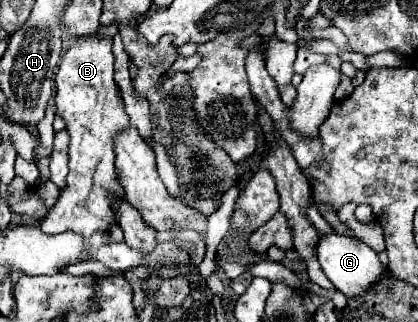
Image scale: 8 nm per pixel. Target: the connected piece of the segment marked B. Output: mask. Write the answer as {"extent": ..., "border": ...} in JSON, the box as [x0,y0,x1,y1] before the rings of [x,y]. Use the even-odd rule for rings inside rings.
{"extent":[41,36,129,234],"border":[[[93,36],[79,38],[61,58],[55,74],[55,104],[57,114],[65,120],[65,130],[69,132],[69,174],[59,200],[41,222],[45,234],[61,234],[67,230],[77,234],[109,234],[109,228],[117,224],[113,202],[123,200],[125,190],[115,172],[113,136],[129,126],[129,116],[113,80],[113,62],[111,38],[97,40]]]}

